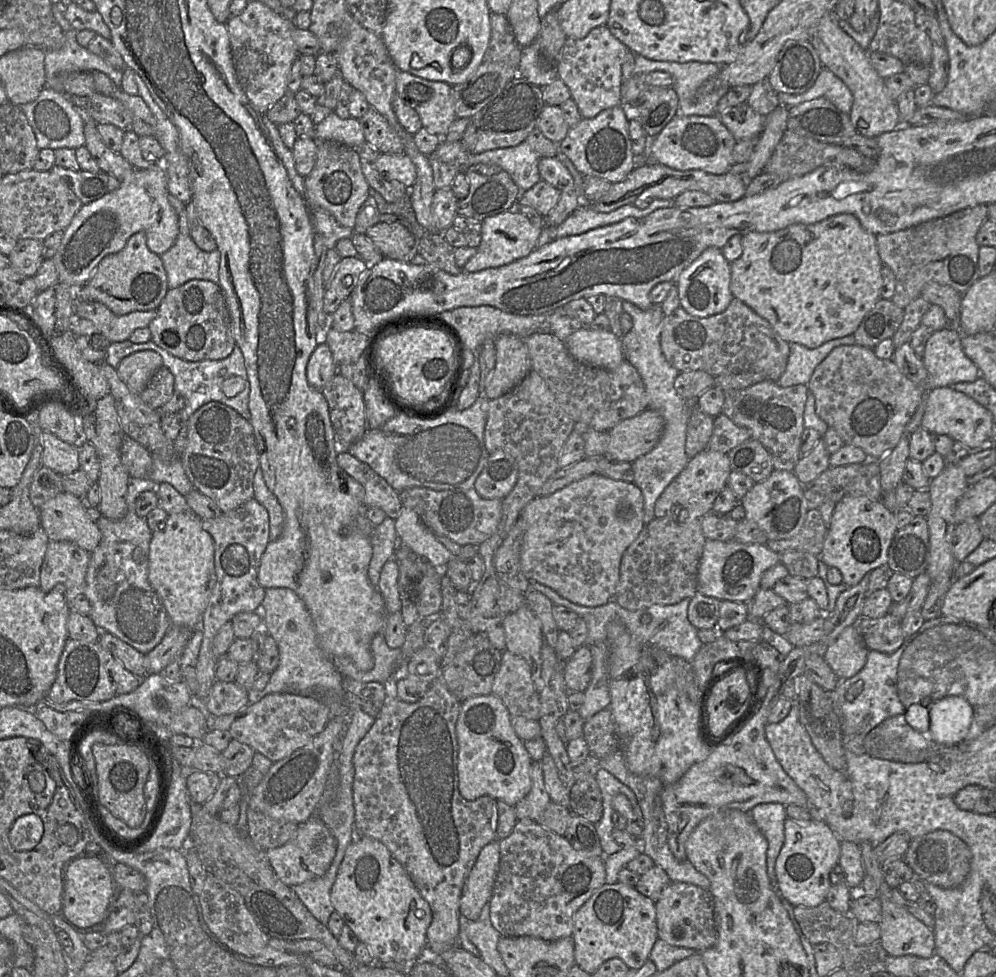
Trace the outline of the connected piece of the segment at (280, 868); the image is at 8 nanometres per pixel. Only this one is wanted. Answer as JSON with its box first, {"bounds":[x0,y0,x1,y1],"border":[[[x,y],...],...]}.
{"bounds":[266,813,336,886],"border":[[[315,813],[307,821],[300,823],[295,836],[286,844],[266,851],[277,877],[287,886],[298,885],[323,876],[336,853],[336,840],[330,829]]]}

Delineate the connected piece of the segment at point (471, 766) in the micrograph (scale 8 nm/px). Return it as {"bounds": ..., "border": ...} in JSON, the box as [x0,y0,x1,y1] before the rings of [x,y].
{"bounds":[456,693,532,806],"border":[[[493,693],[462,701],[456,723],[458,741],[457,774],[460,794],[467,800],[490,796],[515,806],[531,790],[532,759],[515,733],[511,715]]]}

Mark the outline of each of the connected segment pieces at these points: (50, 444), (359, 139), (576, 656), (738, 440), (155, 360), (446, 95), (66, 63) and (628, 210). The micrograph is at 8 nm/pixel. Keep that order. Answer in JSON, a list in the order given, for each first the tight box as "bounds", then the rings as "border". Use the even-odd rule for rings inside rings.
[{"bounds":[41,431,79,475],"border":[[[42,431],[41,465],[64,475],[79,470],[78,446],[68,444],[55,435]]]},{"bounds":[314,111,366,148],"border":[[[334,111],[315,126],[314,139],[336,141],[352,148],[366,142],[358,119],[342,119]]]},{"bounds":[563,646,592,692],"border":[[[588,646],[576,649],[574,654],[563,661],[564,682],[568,692],[584,692],[591,681],[592,654]]]},{"bounds":[706,413,752,454],"border":[[[722,413],[714,417],[713,424],[713,433],[706,450],[727,454],[733,448],[752,439],[748,429],[736,425]]]},{"bounds":[116,350,163,394],"border":[[[141,350],[123,358],[116,372],[132,393],[140,394],[154,373],[163,365],[163,360],[158,353]]]},{"bounds":[395,70,457,137],"border":[[[400,70],[396,74],[395,85],[396,93],[418,113],[422,127],[440,137],[448,132],[457,118],[452,85]]]},{"bounds":[44,5,123,88],"border":[[[53,5],[52,13],[54,15],[55,20],[65,31],[65,43],[63,47],[60,49],[45,50],[44,65],[47,78],[47,86],[48,86],[48,78],[56,79],[56,77],[59,75],[71,72],[90,73],[93,71],[100,71],[104,73],[106,76],[108,76],[113,81],[113,83],[120,88],[123,77],[123,70],[112,67],[102,58],[90,52],[87,47],[79,45],[76,40],[76,33],[78,31],[74,30],[72,25],[66,20],[66,18],[64,17],[63,10],[59,10]]]},{"bounds":[555,199,673,238],"border":[[[653,199],[645,209],[632,204],[622,206],[612,212],[602,213],[588,206],[579,206],[563,223],[555,227],[556,238],[580,235],[592,229],[611,225],[627,218],[643,218],[657,209],[673,206],[673,200]]]}]

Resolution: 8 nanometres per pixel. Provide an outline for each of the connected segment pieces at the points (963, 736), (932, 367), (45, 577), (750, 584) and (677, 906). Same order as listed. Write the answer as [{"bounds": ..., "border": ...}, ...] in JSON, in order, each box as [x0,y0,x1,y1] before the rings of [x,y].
[{"bounds":[928,696,973,746],"border":[[[948,696],[928,708],[929,728],[933,738],[945,746],[966,740],[973,722],[973,709],[961,696]]]},{"bounds":[923,327,980,390],"border":[[[955,327],[935,331],[926,342],[923,364],[928,372],[928,390],[962,382],[974,382],[980,376],[978,367],[966,356],[961,345],[961,332]]]},{"bounds":[39,540,91,604],"border":[[[49,540],[40,568],[39,588],[44,592],[49,592],[57,584],[63,584],[65,586],[65,598],[69,604],[76,596],[83,594],[85,590],[86,573],[91,559],[90,553],[73,542]]]},{"bounds":[697,540,780,602],"border":[[[705,540],[697,572],[697,591],[719,601],[750,602],[760,588],[764,571],[780,563],[779,555],[766,544],[741,544],[737,541]]]},{"bounds":[655,881,717,951],"border":[[[670,881],[655,907],[658,938],[668,944],[702,951],[717,942],[714,904],[709,890],[689,883]]]}]

